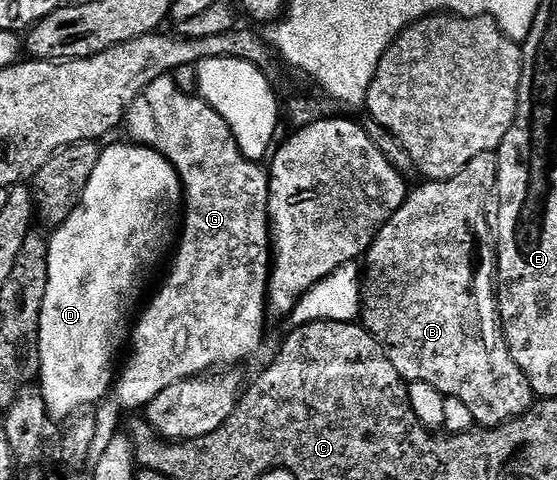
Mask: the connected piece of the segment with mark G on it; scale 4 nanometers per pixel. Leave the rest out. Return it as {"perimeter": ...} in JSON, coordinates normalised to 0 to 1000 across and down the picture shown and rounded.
{"perimeter":[[[294,158],[275,167],[271,175],[262,179],[246,200],[246,208],[235,227],[228,231],[224,248],[224,271],[228,271],[237,290],[244,298],[271,306],[273,313],[284,313],[305,333],[314,346],[314,356],[321,363],[321,377],[329,383],[329,408],[332,415],[332,444],[325,454],[325,485],[318,496],[318,519],[312,523],[314,548],[307,554],[307,565],[300,571],[300,581],[293,588],[293,598],[280,608],[271,621],[271,631],[264,640],[255,640],[253,652],[248,656],[246,669],[241,673],[239,685],[232,696],[232,723],[235,721],[235,740],[228,746],[228,756],[219,756],[217,777],[208,785],[203,798],[203,829],[215,840],[223,856],[250,854],[262,850],[275,831],[289,817],[296,817],[296,808],[303,808],[303,800],[318,800],[330,796],[334,788],[354,788],[370,781],[373,775],[384,773],[388,767],[415,767],[420,754],[436,754],[442,746],[451,746],[472,721],[472,669],[483,656],[483,615],[479,608],[479,592],[487,583],[487,550],[490,544],[490,521],[483,510],[487,500],[487,458],[479,452],[479,435],[483,433],[483,408],[487,406],[487,373],[481,356],[474,352],[463,338],[451,338],[433,317],[433,308],[418,275],[411,267],[411,258],[404,258],[404,250],[390,235],[373,213],[366,213],[363,204],[348,194],[334,196],[318,173],[312,160]]]}

